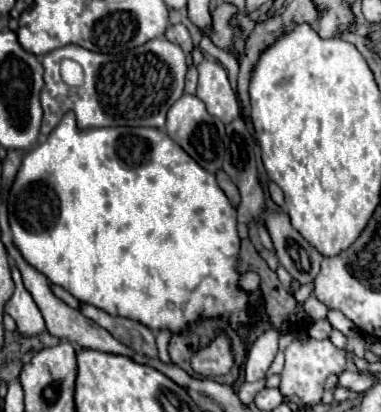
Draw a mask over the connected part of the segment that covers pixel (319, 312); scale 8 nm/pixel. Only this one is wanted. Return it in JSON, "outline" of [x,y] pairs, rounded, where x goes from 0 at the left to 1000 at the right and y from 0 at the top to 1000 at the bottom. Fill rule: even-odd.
{"outline":[[[814,716],[814,726],[798,735],[798,755],[824,769],[824,774],[856,774],[856,740],[845,740],[824,716]]]}

